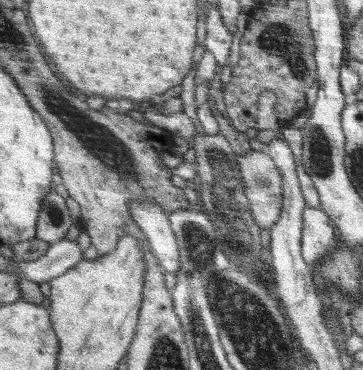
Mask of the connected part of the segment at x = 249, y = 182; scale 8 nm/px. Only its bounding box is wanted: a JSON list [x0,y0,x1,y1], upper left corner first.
[237,150,284,230]

